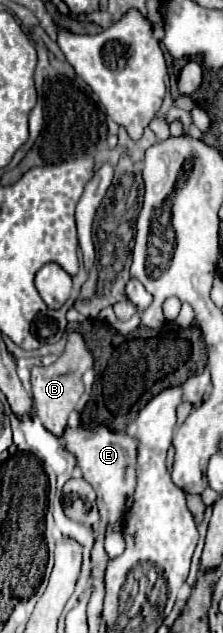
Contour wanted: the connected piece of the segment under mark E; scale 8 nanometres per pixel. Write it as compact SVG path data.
M96 427L96 429L66 429L60 435L60 441L64 443L64 449L68 449L84 475L84 479L94 487L98 495L98 513L100 513L100 527L104 529L108 525L114 525L120 515L124 513L126 501L134 493L134 465L136 465L136 445L134 437L126 433L114 433L110 429Z

